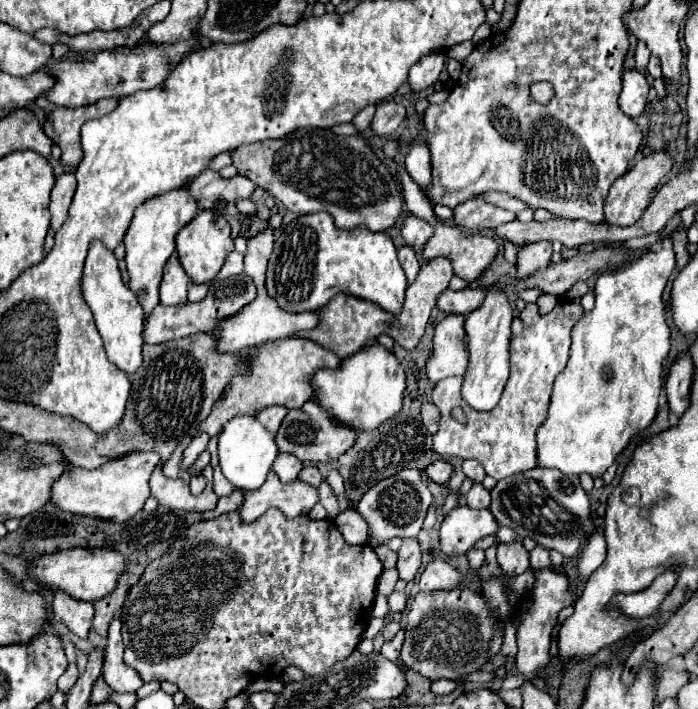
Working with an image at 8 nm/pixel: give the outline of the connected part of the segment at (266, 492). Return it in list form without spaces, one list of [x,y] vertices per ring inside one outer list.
[[[274,471],[268,473],[266,483],[258,491],[246,491],[246,501],[240,507],[240,515],[244,521],[256,521],[268,509],[280,509],[288,519],[306,515],[312,505],[318,501],[318,489],[308,487],[302,481],[294,481],[290,485],[280,483]]]

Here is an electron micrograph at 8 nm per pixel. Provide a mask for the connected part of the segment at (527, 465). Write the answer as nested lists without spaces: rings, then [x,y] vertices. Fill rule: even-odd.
[[[558,301],[558,305],[544,317],[538,315],[536,303],[526,303],[520,311],[524,321],[524,333],[512,337],[510,343],[510,379],[504,387],[500,403],[486,413],[470,409],[460,399],[460,377],[448,377],[436,383],[432,401],[440,409],[440,427],[434,435],[434,449],[440,455],[458,455],[462,459],[476,459],[484,465],[486,473],[496,481],[528,471],[536,467],[536,441],[534,433],[546,419],[552,385],[558,373],[564,371],[570,357],[572,327],[582,315],[582,307],[572,301]],[[460,407],[466,415],[466,423],[452,417],[452,409]]]

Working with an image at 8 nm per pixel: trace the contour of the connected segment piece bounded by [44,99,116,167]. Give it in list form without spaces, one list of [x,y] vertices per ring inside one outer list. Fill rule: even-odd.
[[[100,99],[88,107],[78,107],[78,109],[66,109],[66,107],[56,107],[44,121],[44,133],[60,145],[62,157],[60,163],[66,167],[76,167],[78,161],[82,159],[82,149],[80,149],[80,127],[86,121],[98,119],[108,115],[116,105],[116,99]]]

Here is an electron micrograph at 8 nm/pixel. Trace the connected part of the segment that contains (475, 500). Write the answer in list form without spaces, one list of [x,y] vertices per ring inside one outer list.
[[[474,483],[472,489],[468,491],[468,495],[464,497],[464,501],[472,509],[484,509],[490,503],[490,491],[482,483]]]

